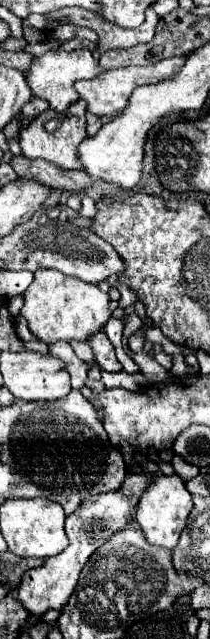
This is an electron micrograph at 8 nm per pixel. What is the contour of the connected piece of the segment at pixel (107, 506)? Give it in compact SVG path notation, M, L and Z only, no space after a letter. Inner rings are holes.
M112 491L112 493L100 493L96 497L90 497L72 515L68 515L66 535L70 539L70 545L60 555L48 557L42 567L28 569L28 573L24 573L24 579L16 595L16 599L20 599L20 603L24 605L24 609L28 609L30 615L44 615L50 609L62 609L76 587L82 565L86 565L90 555L100 545L104 545L118 529L126 525L128 517L134 517L136 513L134 509L136 509L136 499L126 497L120 491Z

